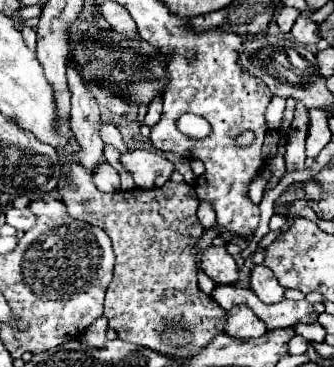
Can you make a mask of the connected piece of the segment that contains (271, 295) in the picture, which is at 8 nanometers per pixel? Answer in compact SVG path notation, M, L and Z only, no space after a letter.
M257 265L251 271L251 289L255 291L255 295L265 303L265 305L273 305L285 299L285 289L279 285L279 281L275 279L275 275L271 275L271 269Z

